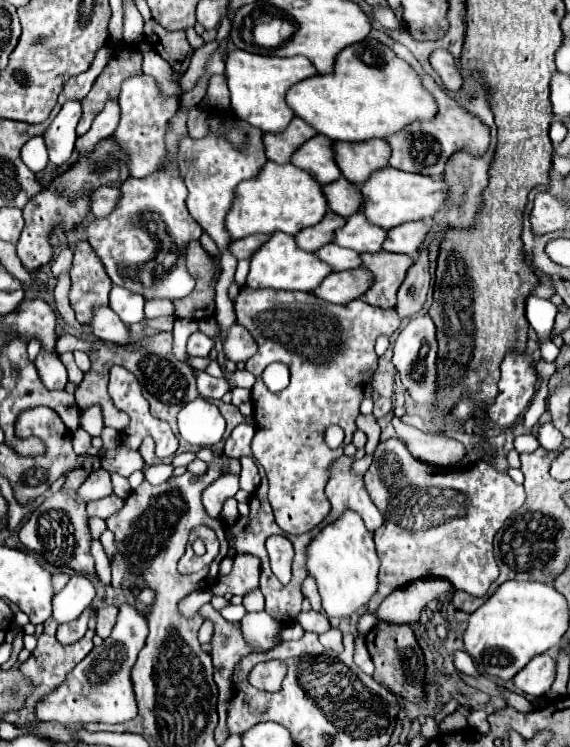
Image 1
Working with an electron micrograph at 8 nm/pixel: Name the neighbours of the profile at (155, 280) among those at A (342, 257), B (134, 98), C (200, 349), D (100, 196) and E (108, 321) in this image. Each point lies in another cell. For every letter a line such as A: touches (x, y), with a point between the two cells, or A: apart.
A: apart
B: touches (150, 174)
C: apart
D: touches (114, 206)
E: apart

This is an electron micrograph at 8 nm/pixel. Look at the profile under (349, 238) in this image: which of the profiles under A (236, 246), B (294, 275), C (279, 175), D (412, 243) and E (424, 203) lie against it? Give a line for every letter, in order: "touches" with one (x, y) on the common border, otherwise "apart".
A: apart
B: apart
C: apart
D: touches (384, 240)
E: touches (370, 222)

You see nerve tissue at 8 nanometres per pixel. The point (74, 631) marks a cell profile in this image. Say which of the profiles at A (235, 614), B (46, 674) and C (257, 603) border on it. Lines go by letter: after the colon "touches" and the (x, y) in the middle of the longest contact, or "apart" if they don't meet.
A: apart
B: touches (68, 644)
C: apart

